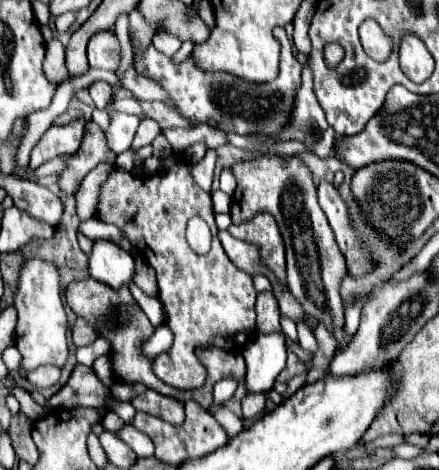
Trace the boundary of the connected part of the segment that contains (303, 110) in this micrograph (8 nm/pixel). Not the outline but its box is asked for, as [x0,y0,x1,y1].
[270,64,336,158]

